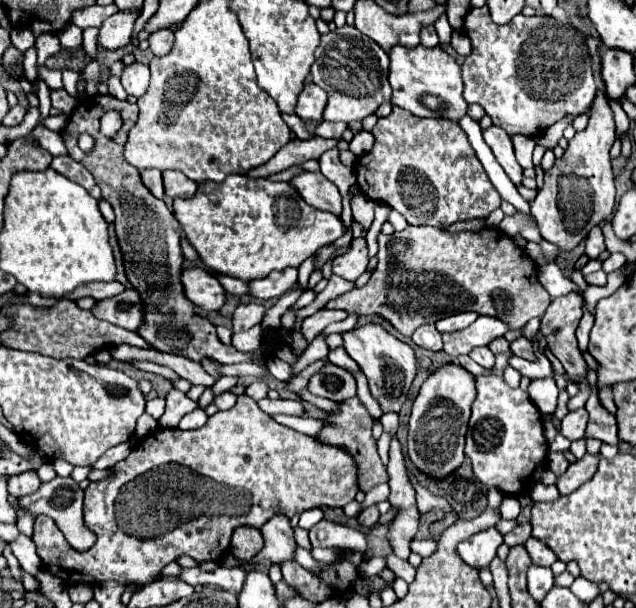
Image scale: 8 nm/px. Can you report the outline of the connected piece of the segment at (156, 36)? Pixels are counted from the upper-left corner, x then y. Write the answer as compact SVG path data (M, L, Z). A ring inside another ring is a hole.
M158 29L150 35L150 51L158 57L166 55L174 45L174 33L170 29Z

